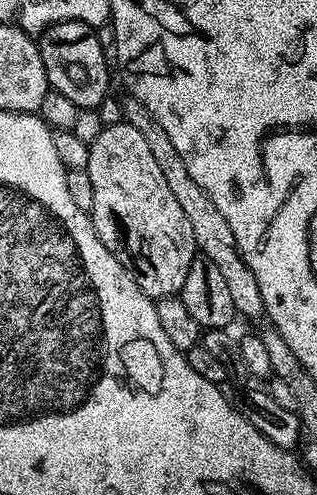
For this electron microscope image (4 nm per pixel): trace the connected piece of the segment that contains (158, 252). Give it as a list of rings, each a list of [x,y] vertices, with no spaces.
[[[126,121],[104,127],[101,137],[89,144],[91,152],[85,170],[89,173],[89,181],[93,181],[93,209],[90,217],[95,226],[97,237],[117,257],[117,261],[137,281],[148,297],[153,300],[164,299],[166,295],[179,295],[185,285],[185,273],[189,273],[189,265],[197,258],[193,228],[190,227],[181,204],[169,190],[165,177],[161,177],[161,169],[149,145],[137,129]]]

